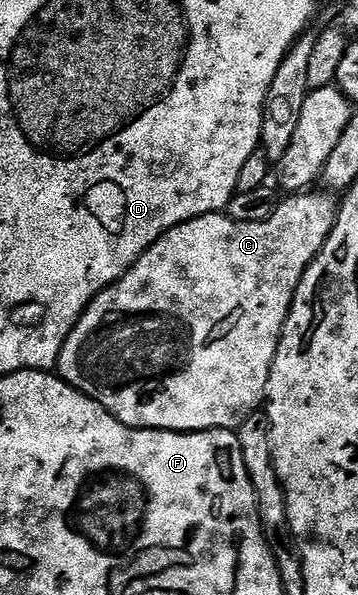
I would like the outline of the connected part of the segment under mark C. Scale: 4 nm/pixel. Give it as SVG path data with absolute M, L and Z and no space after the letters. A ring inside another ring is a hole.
M301 191L286 196L289 198L286 201L284 198L278 204L275 215L271 215L271 219L263 219L263 223L239 223L222 211L208 213L171 227L171 231L162 235L114 285L108 285L85 308L85 313L75 323L71 335L67 335L67 343L63 343L63 351L56 364L59 376L71 387L83 391L83 395L95 399L95 403L102 405L108 413L115 415L115 419L130 425L132 429L170 429L173 433L202 433L204 429L236 431L252 413L258 412L266 404L265 392L271 375L271 363L279 347L289 308L293 306L295 291L337 222L338 198L329 191L313 192Z

